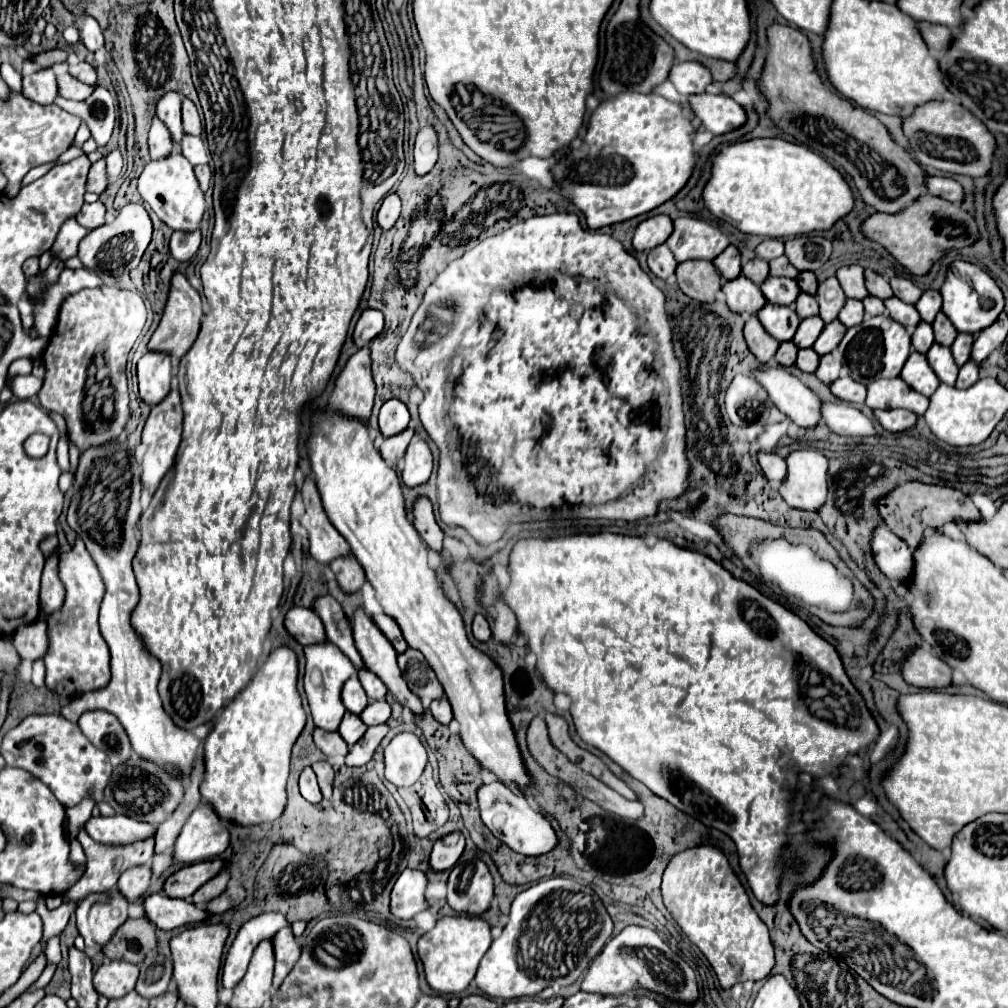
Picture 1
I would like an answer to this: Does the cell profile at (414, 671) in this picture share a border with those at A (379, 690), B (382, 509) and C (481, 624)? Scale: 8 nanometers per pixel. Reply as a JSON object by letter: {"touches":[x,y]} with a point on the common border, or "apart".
{"A":"apart","B":{"touches":[430,667]},"C":"apart"}

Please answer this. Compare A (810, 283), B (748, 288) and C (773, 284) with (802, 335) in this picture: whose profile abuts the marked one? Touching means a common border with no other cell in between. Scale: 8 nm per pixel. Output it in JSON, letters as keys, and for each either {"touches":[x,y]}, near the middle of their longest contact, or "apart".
{"A":"apart","B":"apart","C":"apart"}

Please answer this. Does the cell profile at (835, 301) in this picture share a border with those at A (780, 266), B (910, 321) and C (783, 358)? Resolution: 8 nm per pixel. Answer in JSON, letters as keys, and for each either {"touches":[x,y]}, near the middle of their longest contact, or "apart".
{"A":"apart","B":"apart","C":"apart"}

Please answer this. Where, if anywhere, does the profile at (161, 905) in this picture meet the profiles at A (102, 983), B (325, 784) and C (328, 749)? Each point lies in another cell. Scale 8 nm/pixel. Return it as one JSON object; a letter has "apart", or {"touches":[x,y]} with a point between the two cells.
{"A":"apart","B":"apart","C":"apart"}

